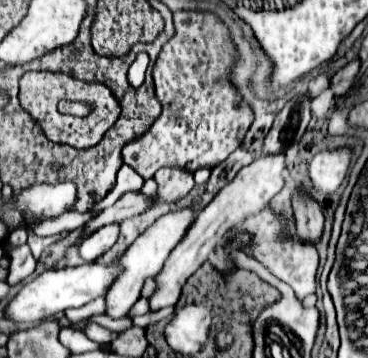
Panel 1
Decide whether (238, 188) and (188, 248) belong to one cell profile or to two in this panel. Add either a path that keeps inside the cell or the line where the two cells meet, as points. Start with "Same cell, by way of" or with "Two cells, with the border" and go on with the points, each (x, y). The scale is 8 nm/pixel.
Same cell, by way of (203, 237)

